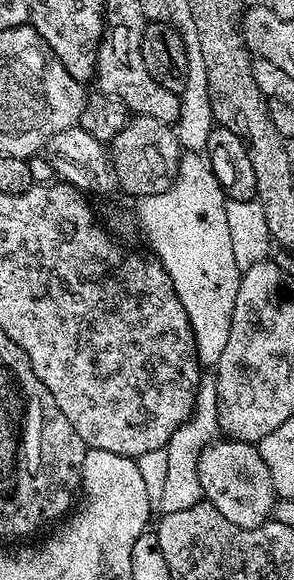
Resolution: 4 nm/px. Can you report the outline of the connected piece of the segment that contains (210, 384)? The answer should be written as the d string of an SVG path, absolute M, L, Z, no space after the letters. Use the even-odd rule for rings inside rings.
M206 378L201 381L196 392L195 408L190 419L178 428L171 436L165 450L168 454L168 473L164 494L159 504L163 513L188 510L203 501L201 476L197 462L201 453L213 443L214 437L220 432L220 419L217 417L217 386L215 379ZM216 435L216 436L214 436Z

